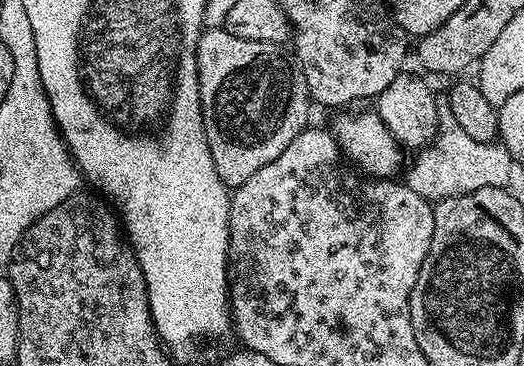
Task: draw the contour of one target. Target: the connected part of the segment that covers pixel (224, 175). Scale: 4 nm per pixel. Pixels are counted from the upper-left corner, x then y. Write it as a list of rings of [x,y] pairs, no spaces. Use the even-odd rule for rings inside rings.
[[[207,28],[199,36],[195,53],[203,131],[217,172],[229,188],[245,184],[253,172],[277,160],[277,156],[281,156],[281,152],[285,152],[285,148],[289,148],[289,144],[308,125],[309,98],[211,98],[225,74],[255,56],[257,44],[257,40],[233,36],[226,28]]]

